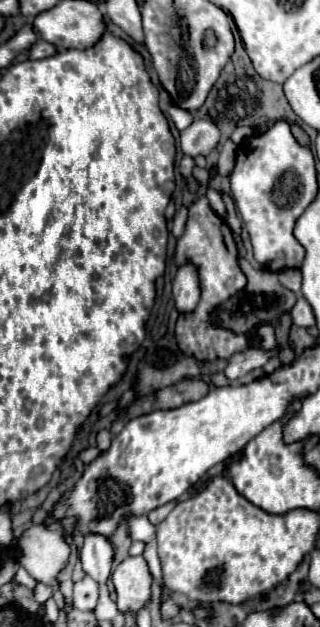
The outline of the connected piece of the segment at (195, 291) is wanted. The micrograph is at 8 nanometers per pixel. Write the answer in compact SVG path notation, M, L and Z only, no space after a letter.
M185 262L179 266L175 280L173 280L173 298L179 312L191 312L195 310L201 296L199 278L197 278L197 266L193 262Z

